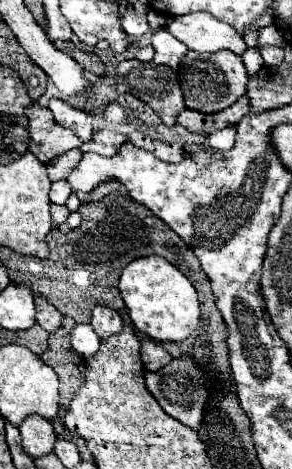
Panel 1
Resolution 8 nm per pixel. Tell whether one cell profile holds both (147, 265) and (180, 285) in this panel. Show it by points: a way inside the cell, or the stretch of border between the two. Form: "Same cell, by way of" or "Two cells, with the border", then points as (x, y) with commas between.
Same cell, by way of (159, 275)

